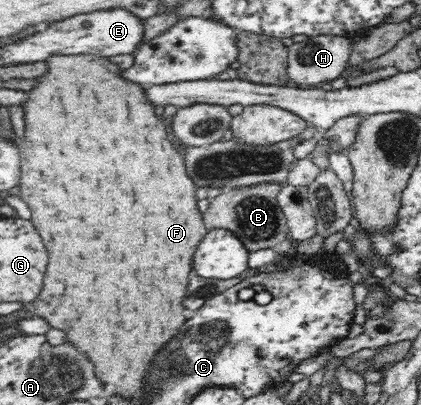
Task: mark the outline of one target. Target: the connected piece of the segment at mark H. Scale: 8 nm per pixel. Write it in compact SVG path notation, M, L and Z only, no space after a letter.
M319 35L306 41L295 42L288 46L289 56L286 73L291 82L299 86L319 86L321 82L332 81L345 74L345 64L352 52L348 37L335 35Z

